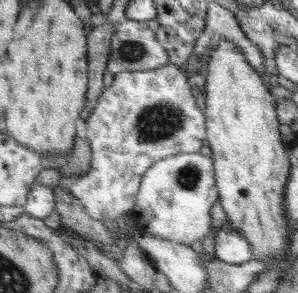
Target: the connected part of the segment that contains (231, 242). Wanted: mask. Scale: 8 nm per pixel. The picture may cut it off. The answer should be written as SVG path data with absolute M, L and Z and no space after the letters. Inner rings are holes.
M230 223L222 226L216 234L215 241L215 253L220 261L240 265L240 263L246 263L253 258L250 243L238 234Z

